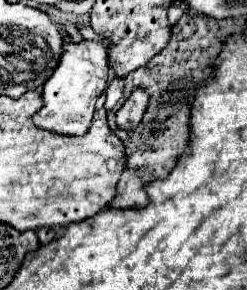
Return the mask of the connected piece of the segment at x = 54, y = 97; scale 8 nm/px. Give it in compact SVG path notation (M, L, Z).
M104 38L102 42L82 40L78 44L64 42L60 64L54 70L54 74L44 84L44 108L34 116L34 124L38 128L58 132L58 134L70 134L70 136L82 136L94 114L96 98L106 88L106 76L108 76L108 50L110 40Z

